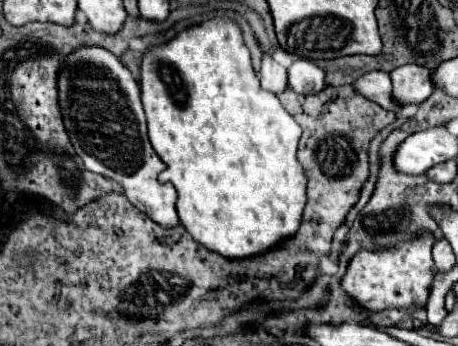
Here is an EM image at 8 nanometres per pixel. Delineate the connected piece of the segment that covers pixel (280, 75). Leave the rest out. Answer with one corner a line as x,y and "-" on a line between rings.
264,52
262,56
262,68
260,68
260,82
262,88
278,94
286,88
286,68
280,66
272,56

